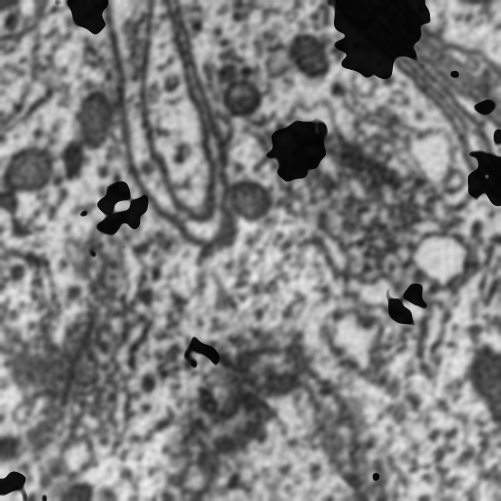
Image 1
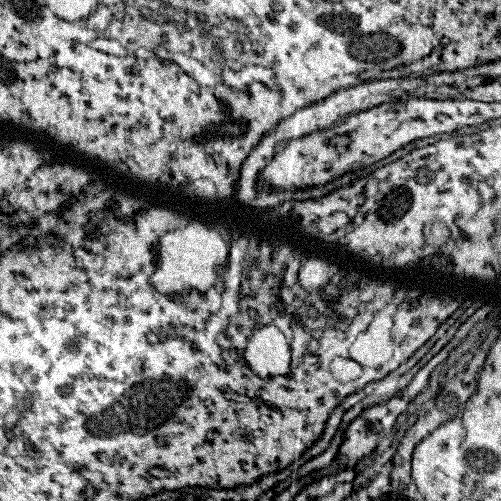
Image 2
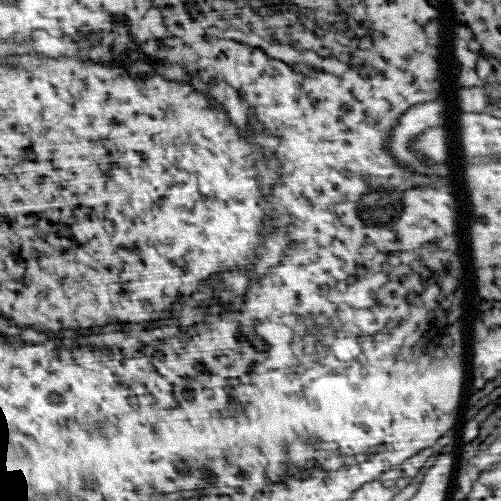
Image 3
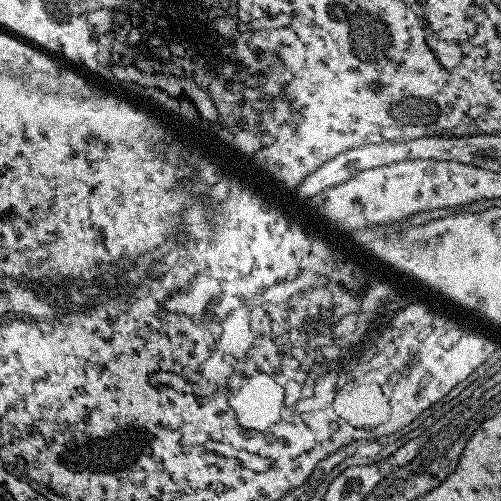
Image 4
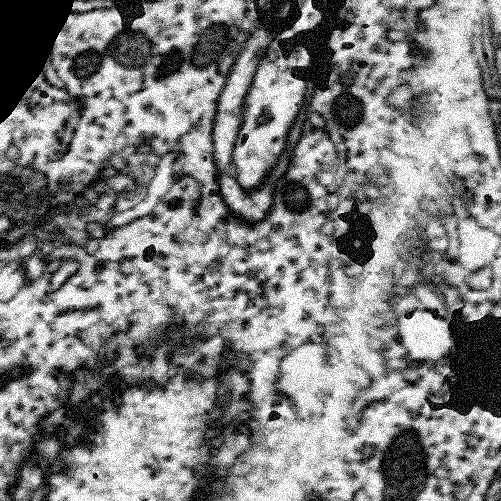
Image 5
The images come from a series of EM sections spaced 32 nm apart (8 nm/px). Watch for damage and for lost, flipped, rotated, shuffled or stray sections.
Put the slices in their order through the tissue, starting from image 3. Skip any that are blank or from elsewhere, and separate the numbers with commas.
3, 4, 1, 5, 2

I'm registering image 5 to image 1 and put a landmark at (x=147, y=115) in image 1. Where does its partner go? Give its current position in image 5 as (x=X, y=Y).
(x=256, y=69)

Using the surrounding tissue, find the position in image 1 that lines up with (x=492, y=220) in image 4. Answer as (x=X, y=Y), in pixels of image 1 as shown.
(x=192, y=23)

